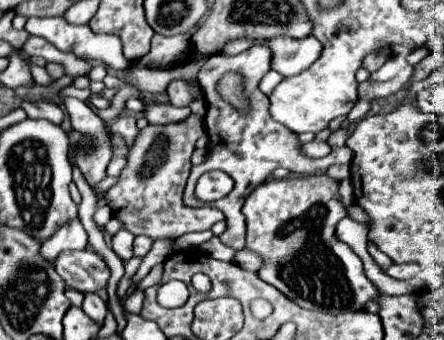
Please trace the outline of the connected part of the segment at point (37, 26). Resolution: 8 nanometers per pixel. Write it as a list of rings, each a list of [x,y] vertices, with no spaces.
[[[53,16],[53,18],[29,18],[25,24],[25,30],[33,36],[41,36],[45,40],[49,40],[55,48],[63,50],[63,52],[73,52],[79,58],[93,58],[93,60],[101,60],[107,66],[113,66],[113,70],[127,70],[131,66],[129,60],[125,60],[123,52],[121,52],[121,40],[117,36],[109,36],[109,34],[95,34],[91,32],[89,26],[75,26],[65,22],[61,16]]]

